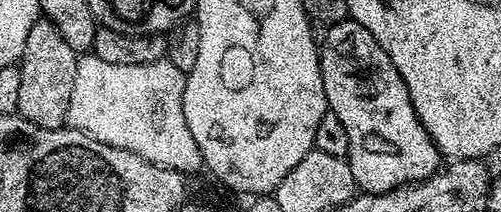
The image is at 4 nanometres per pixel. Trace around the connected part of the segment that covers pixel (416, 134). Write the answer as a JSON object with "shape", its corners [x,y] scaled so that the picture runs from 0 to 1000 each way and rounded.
{"shape":[[[695,80],[677,108],[661,108],[649,146],[651,170],[639,184],[639,274],[651,500],[657,524],[671,533],[671,552],[679,552],[687,613],[695,623],[691,750],[709,868],[725,906],[752,910],[780,901],[808,863],[834,863],[866,821],[878,788],[876,703],[834,566],[822,458],[814,458],[814,401],[806,401],[806,363],[798,363],[790,307],[782,307],[782,269],[758,231],[750,175],[743,175],[743,156],[735,156],[735,137],[727,137],[727,118],[709,90]]]}

